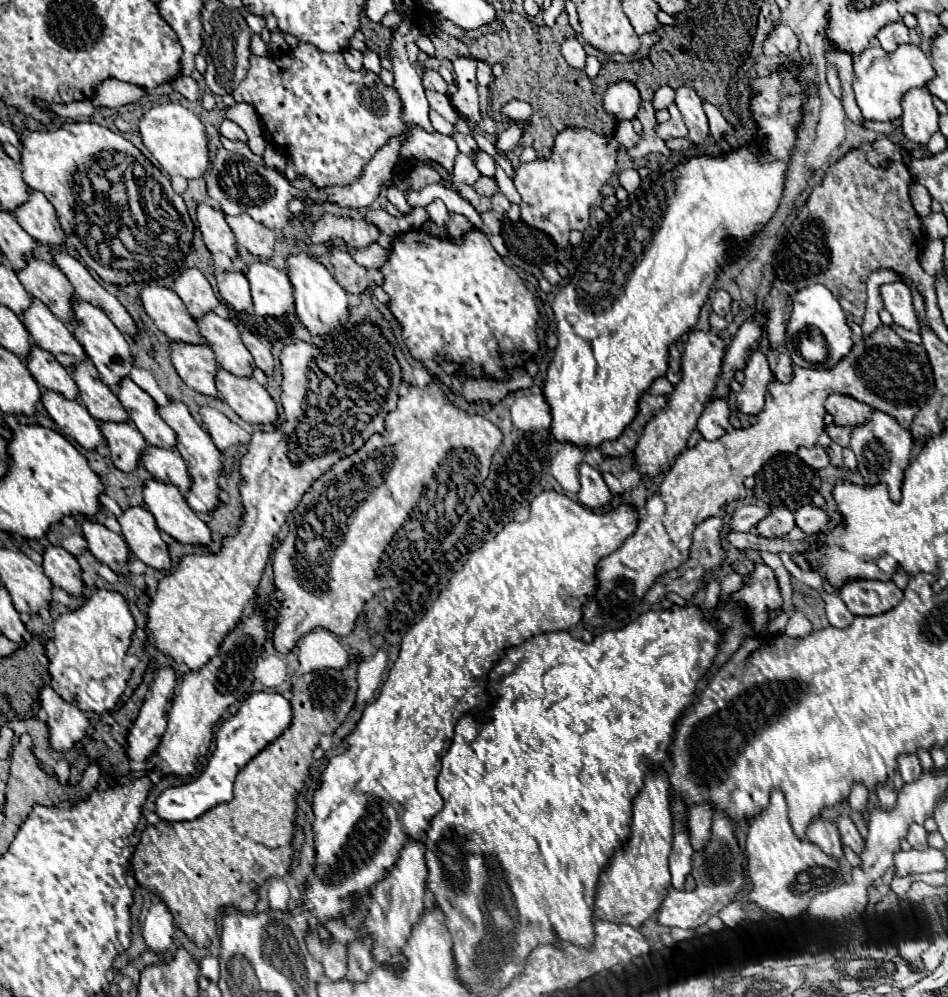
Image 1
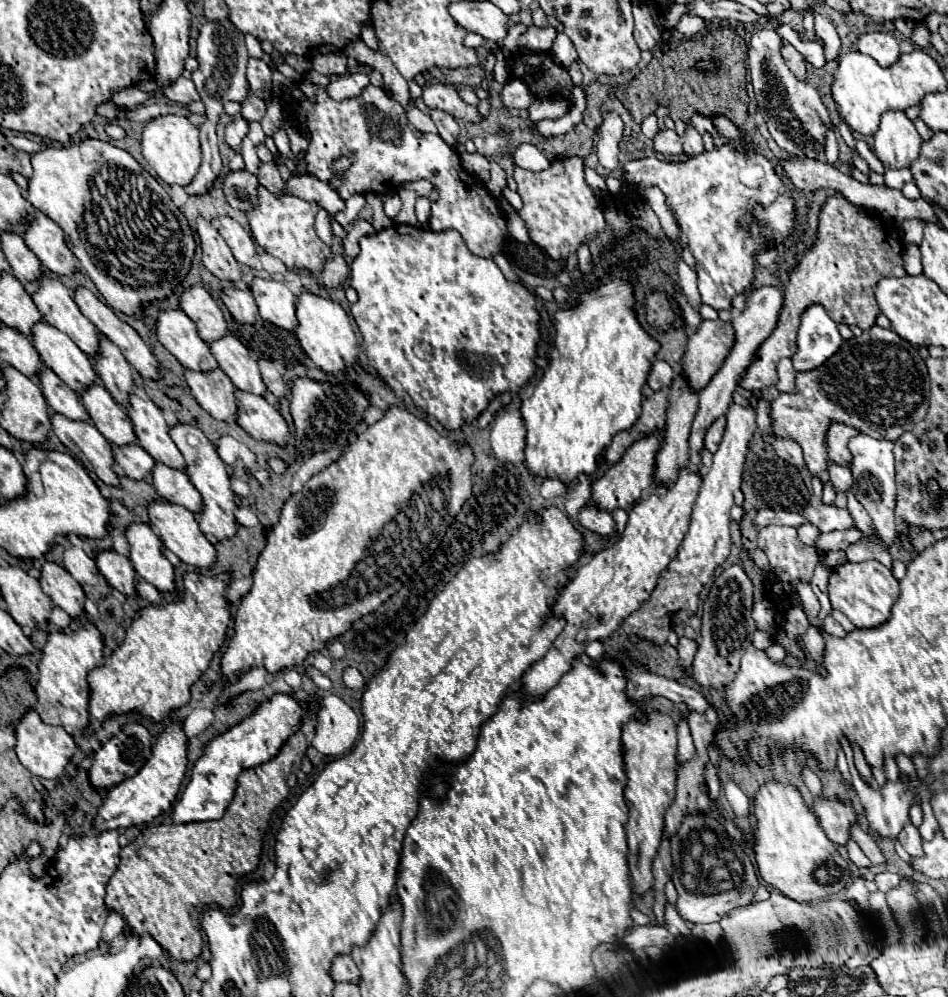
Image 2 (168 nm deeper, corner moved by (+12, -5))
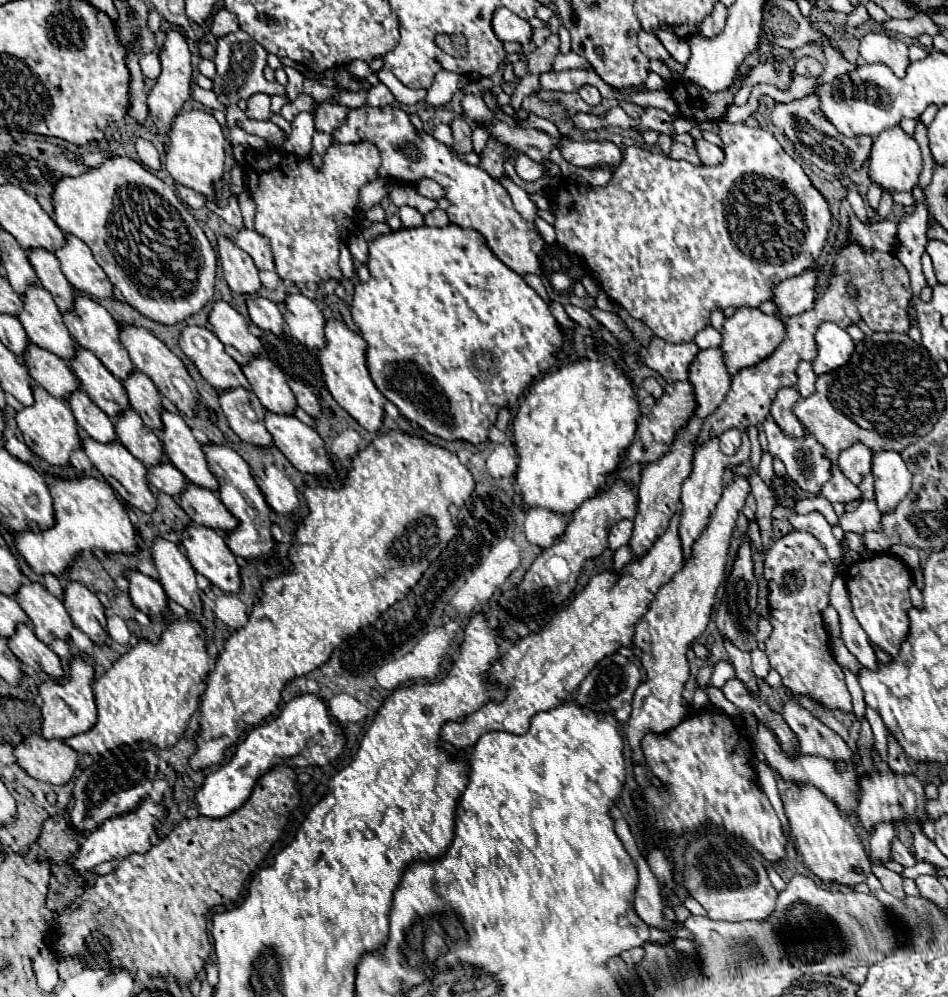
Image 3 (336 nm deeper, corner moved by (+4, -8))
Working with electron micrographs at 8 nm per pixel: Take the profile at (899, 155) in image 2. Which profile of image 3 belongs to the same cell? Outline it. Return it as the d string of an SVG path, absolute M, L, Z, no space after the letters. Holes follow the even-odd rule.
M900 126L884 130L872 144L868 174L874 184L878 184L884 192L910 192L918 184L918 176L922 172L922 154L912 136L908 136Z

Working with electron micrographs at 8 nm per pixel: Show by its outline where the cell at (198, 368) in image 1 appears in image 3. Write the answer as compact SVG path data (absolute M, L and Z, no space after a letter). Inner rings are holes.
M244 388L220 392L220 406L230 428L240 436L240 440L258 448L268 448L274 444L270 432L264 426L266 408L260 404L254 392Z

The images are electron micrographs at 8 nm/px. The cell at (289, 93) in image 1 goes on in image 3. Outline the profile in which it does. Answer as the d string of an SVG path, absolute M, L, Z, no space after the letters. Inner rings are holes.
M362 106L356 110L350 110L346 124L332 132L334 144L346 144L346 142L360 142L370 140L378 146L382 156L382 166L378 170L380 176L386 176L390 180L402 182L402 184L414 184L420 178L432 178L436 180L444 190L446 198L452 204L452 214L448 214L452 224L458 224L462 228L474 228L478 230L486 244L492 248L492 252L514 272L520 276L524 274L540 274L540 252L544 248L542 234L536 230L534 222L524 220L510 200L510 194L506 188L494 180L486 170L480 166L470 166L462 162L456 154L450 152L448 146L432 138L430 134L422 132L418 134L412 126L408 114L398 106L386 106L386 108L372 108Z

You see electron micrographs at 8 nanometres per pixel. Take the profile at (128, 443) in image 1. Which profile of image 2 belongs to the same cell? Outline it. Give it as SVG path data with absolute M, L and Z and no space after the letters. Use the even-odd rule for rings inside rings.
M138 443L112 445L112 453L114 453L114 461L120 465L124 475L130 479L150 477L150 471L156 463Z

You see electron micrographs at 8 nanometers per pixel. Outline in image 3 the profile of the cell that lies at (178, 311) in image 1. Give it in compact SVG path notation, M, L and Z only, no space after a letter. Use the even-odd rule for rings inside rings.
M186 326L180 334L180 348L196 364L204 380L210 382L218 392L230 388L250 390L240 364L226 354L224 344L208 328Z

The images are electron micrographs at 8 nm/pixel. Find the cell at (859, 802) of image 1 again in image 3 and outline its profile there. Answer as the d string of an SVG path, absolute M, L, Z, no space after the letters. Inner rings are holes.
M788 698L782 706L782 716L788 726L796 732L802 754L818 754L826 758L846 758L850 760L847 743L818 718L814 718L806 708L802 708L794 698Z

